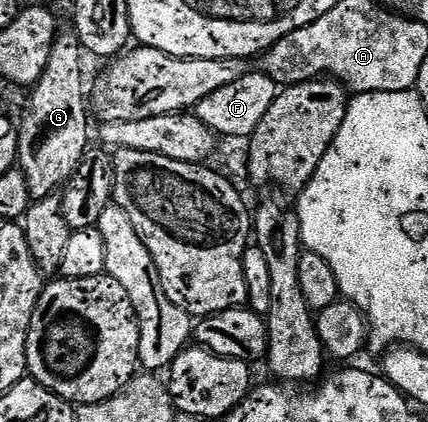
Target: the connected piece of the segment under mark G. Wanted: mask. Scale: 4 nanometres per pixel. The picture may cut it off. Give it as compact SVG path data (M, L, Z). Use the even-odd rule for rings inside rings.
M72 28L59 29L48 64L38 83L29 91L30 99L17 127L16 166L24 172L24 180L28 180L31 199L59 193L76 172L91 145L91 115L88 113L88 90L82 87L82 58L84 51L78 33Z

